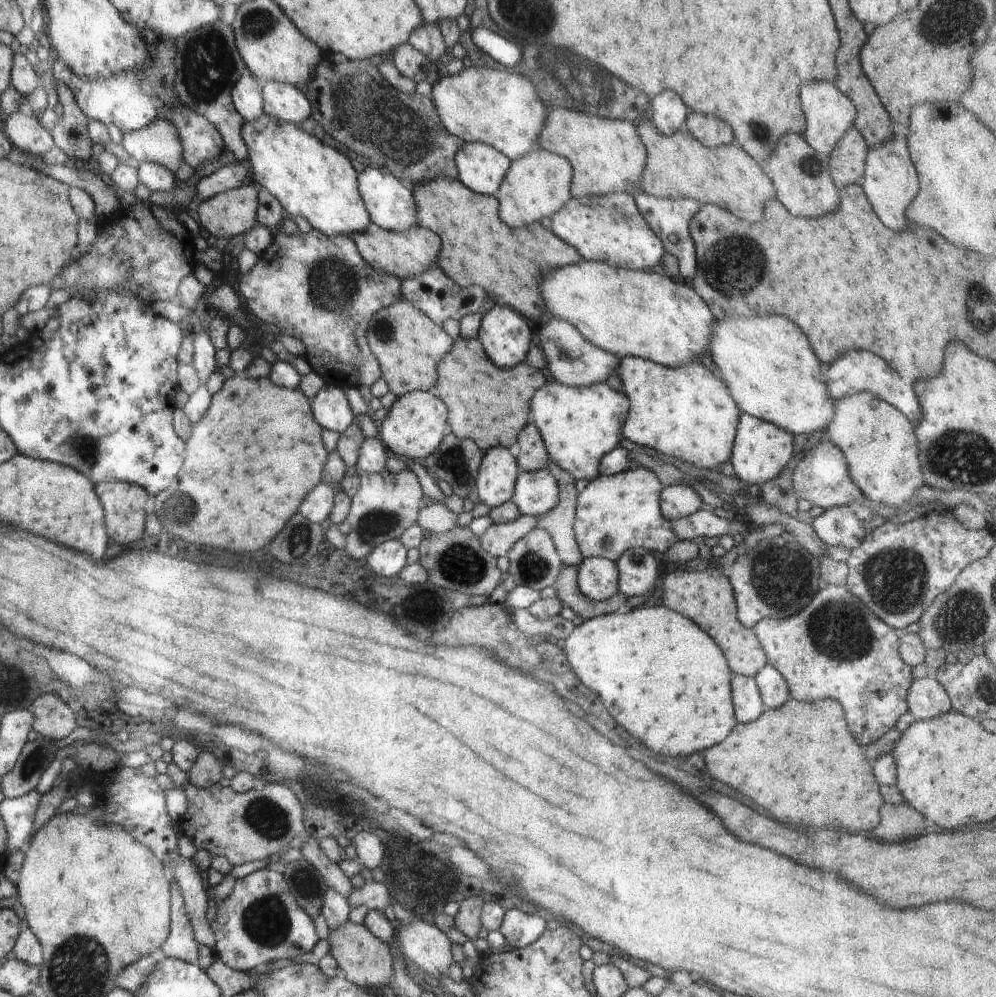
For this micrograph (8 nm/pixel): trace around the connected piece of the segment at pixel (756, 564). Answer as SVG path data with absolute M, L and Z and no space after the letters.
M761 537L755 547L748 549L736 558L728 577L735 594L738 620L749 629L752 629L763 618L782 620L800 612L812 600L812 597L826 585L821 579L818 558L797 541L789 542L782 537L768 537L767 539Z

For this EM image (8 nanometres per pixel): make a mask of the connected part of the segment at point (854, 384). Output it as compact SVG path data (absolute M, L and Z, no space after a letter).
M850 350L850 352L842 354L840 358L836 358L826 368L824 380L826 380L826 386L828 386L828 394L834 400L840 400L840 398L844 398L848 394L856 394L860 390L868 390L868 392L874 392L878 398L886 400L888 404L896 406L912 422L912 426L918 426L920 420L922 420L922 408L918 404L918 398L916 398L912 386L906 384L896 374L896 370L892 370L880 356L876 356L872 352L866 352L866 350Z

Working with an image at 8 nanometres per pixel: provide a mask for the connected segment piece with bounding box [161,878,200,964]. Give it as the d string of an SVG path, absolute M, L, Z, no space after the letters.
M174 878L169 881L171 892L170 928L161 948L167 958L198 964L198 945L193 926L187 915L180 885Z

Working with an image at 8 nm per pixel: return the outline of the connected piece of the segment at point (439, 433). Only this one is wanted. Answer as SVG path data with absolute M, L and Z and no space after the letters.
M433 390L403 394L397 397L387 410L384 420L378 427L378 437L388 448L390 455L406 458L410 463L417 458L426 458L440 446L447 433L447 430L444 430L446 412L446 405Z

